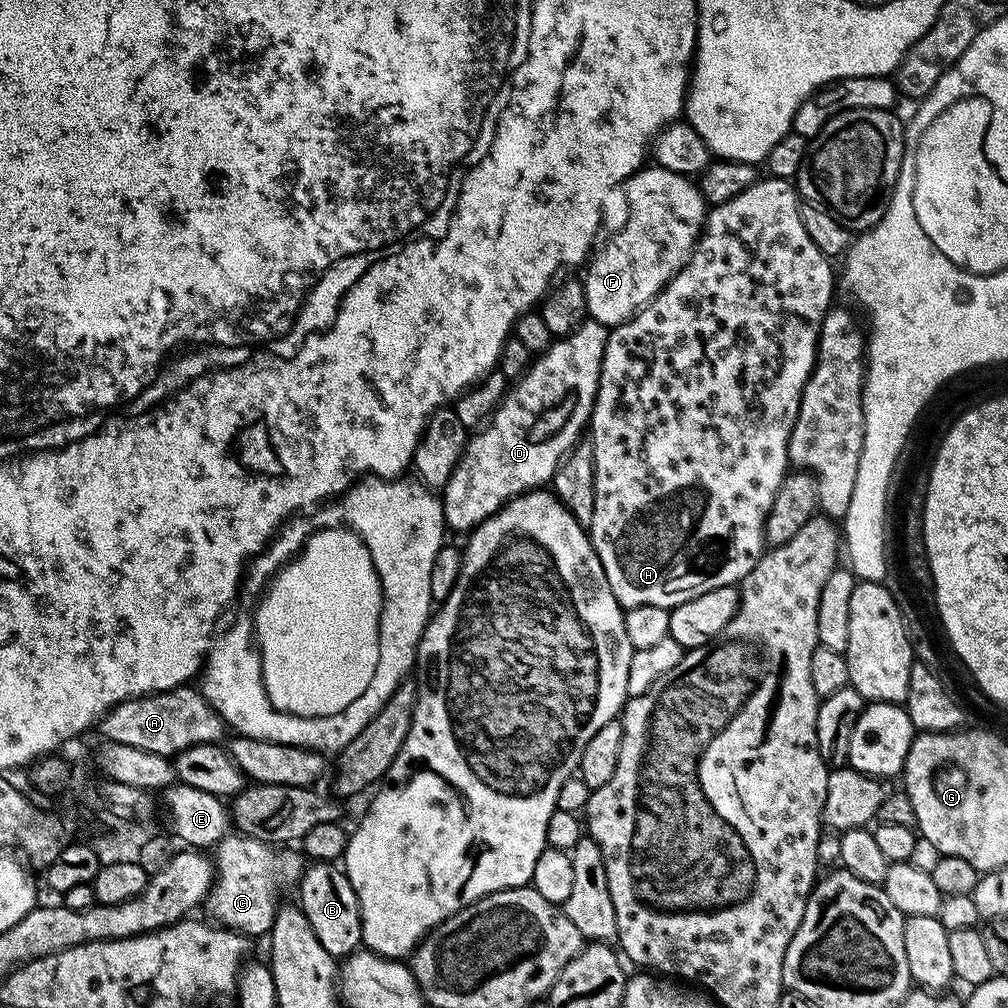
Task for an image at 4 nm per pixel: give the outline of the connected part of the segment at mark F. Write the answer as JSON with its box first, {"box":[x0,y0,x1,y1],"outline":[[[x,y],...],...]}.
{"box":[582,166,704,326],"outline":[[[645,166],[624,181],[622,192],[628,195],[628,221],[621,232],[614,233],[604,245],[601,243],[591,253],[586,264],[588,273],[582,276],[588,315],[605,326],[625,324],[630,317],[645,308],[684,269],[684,263],[692,255],[692,249],[704,231],[704,196],[687,176],[674,174],[674,170],[659,166]]]}

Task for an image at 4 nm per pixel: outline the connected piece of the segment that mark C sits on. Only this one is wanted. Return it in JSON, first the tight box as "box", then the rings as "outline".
{"box":[206,836,306,938],"outline":[[[225,836],[214,848],[216,879],[212,882],[206,901],[206,909],[213,916],[209,917],[217,925],[233,929],[249,938],[267,937],[277,923],[276,903],[280,900],[280,891],[291,884],[293,887],[306,867],[299,851],[284,851],[288,850],[281,850],[250,836]]]}

